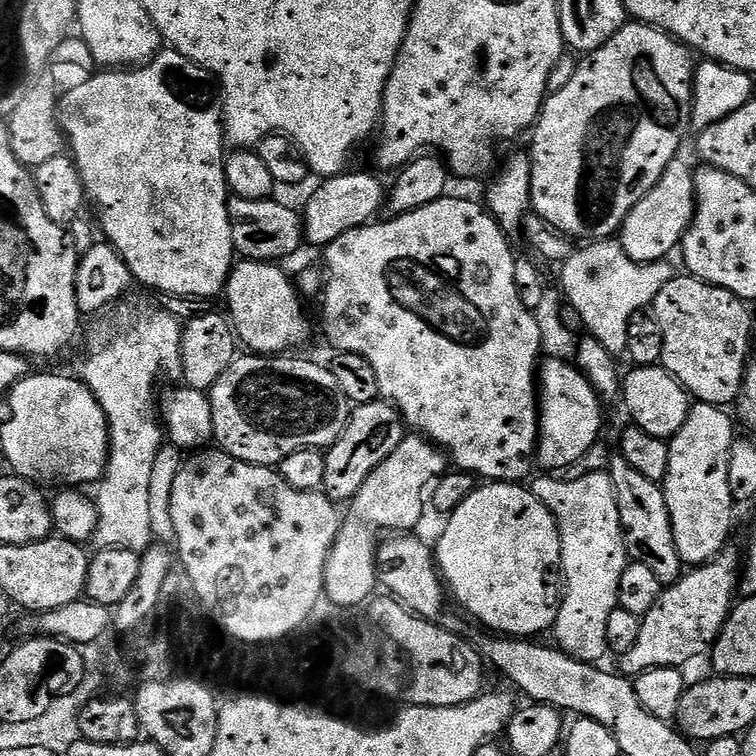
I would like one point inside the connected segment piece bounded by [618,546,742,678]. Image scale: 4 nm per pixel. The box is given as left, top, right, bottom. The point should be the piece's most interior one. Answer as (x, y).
(687, 619)

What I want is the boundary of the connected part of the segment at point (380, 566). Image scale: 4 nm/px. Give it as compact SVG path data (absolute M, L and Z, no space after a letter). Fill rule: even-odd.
M396 534L381 543L376 554L376 575L383 591L400 601L400 605L416 616L433 622L439 621L444 612L446 588L440 569L436 567L433 549L428 548L416 534Z

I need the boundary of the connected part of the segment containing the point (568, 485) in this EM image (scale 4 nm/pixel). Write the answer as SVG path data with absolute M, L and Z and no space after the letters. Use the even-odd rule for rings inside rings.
M608 470L588 472L573 480L555 480L552 474L540 475L544 476L537 475L531 481L530 491L548 507L560 528L563 580L562 599L554 625L555 643L577 660L596 664L609 655L606 622L619 605L618 582L622 582L622 570L630 563L614 482Z

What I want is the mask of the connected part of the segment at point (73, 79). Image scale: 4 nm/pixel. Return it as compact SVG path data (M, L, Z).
M81 38L66 39L52 56L50 67L44 76L23 93L18 108L6 121L10 146L18 158L30 170L42 166L50 158L65 155L66 137L60 129L58 105L64 93L82 86L97 71L98 65L91 56L90 48Z

